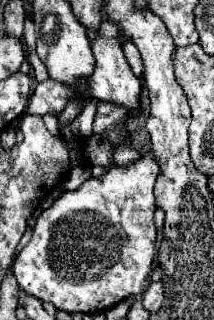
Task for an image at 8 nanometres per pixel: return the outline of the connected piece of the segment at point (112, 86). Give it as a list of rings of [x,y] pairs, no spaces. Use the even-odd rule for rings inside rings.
[[[103,20],[101,26],[95,30],[95,38],[91,38],[89,42],[91,42],[93,56],[95,56],[95,68],[93,68],[93,74],[89,78],[83,78],[79,82],[79,88],[85,94],[89,94],[89,96],[93,96],[97,100],[121,104],[129,112],[137,110],[137,98],[139,98],[139,92],[141,92],[141,82],[131,72],[131,68],[129,68],[129,64],[127,64],[127,60],[123,56],[121,42],[119,42],[119,30],[109,20]]]

